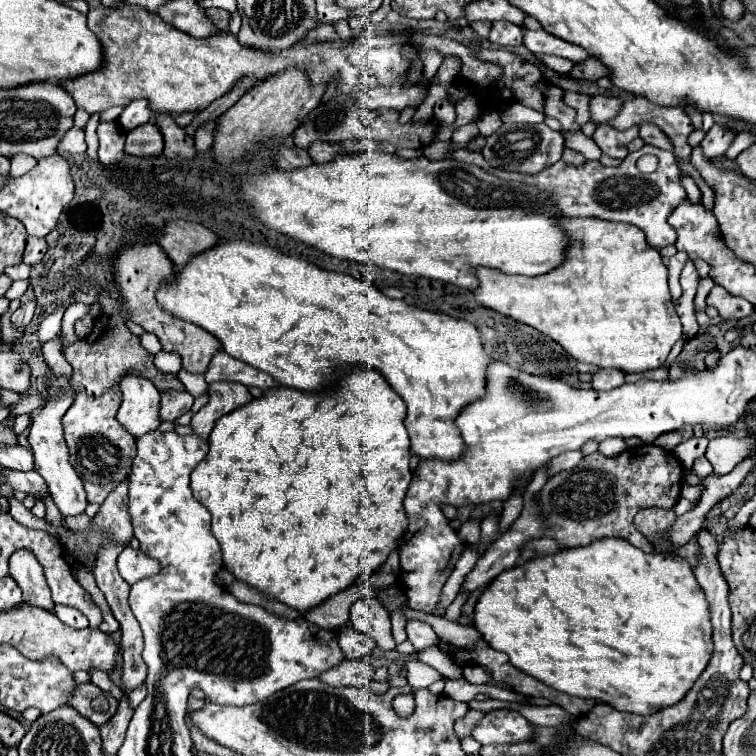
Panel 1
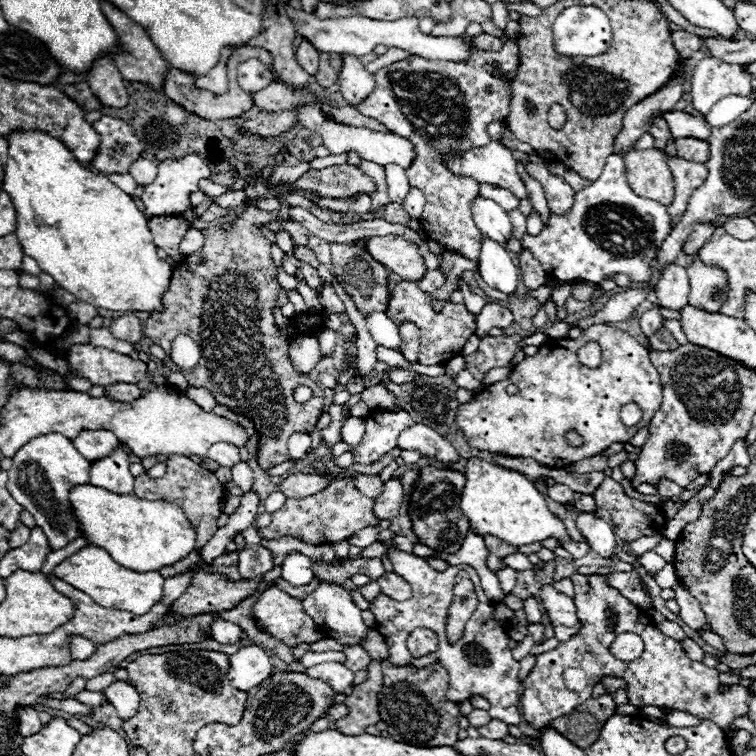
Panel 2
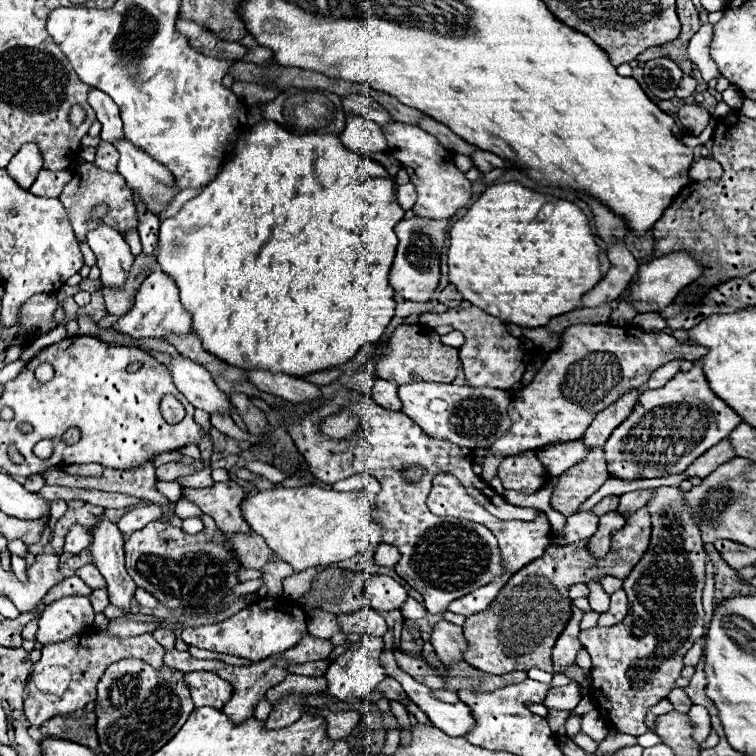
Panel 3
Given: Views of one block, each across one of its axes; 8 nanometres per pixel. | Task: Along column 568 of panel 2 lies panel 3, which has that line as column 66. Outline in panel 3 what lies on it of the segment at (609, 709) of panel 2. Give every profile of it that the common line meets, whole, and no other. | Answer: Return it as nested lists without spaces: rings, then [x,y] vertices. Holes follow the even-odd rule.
[[[82,708],[70,714],[54,716],[40,726],[40,734],[42,738],[70,740],[94,750],[98,746],[98,738],[96,738],[96,714],[94,716],[92,714],[94,712]]]

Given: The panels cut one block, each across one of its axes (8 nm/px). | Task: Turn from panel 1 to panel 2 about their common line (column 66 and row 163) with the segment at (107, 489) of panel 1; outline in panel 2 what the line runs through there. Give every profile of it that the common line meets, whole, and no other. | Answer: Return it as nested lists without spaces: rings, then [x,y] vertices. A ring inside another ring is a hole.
[[[508,40],[504,42],[502,50],[494,52],[494,54],[480,54],[474,52],[472,60],[468,64],[464,62],[442,62],[442,60],[424,60],[418,56],[408,56],[404,60],[398,60],[390,66],[380,68],[374,78],[376,78],[376,88],[374,92],[364,100],[364,104],[358,106],[358,112],[378,120],[380,124],[384,124],[392,134],[396,136],[404,136],[406,140],[412,140],[414,144],[414,162],[410,168],[406,168],[406,176],[410,186],[422,190],[422,194],[426,196],[426,206],[424,212],[420,216],[420,224],[426,232],[426,240],[438,242],[444,250],[456,252],[468,260],[472,260],[474,264],[478,264],[478,256],[480,256],[480,248],[482,248],[482,232],[476,228],[474,220],[472,220],[472,202],[476,196],[480,196],[480,182],[468,178],[468,176],[458,176],[452,174],[446,166],[444,166],[444,154],[448,150],[452,150],[454,154],[466,152],[474,146],[486,146],[490,142],[490,136],[486,132],[486,126],[494,120],[504,120],[508,116],[508,104],[510,104],[510,80],[516,76],[518,70],[518,46],[516,40]],[[494,60],[498,64],[502,64],[502,70],[506,72],[502,78],[496,78],[488,72],[486,64]]]

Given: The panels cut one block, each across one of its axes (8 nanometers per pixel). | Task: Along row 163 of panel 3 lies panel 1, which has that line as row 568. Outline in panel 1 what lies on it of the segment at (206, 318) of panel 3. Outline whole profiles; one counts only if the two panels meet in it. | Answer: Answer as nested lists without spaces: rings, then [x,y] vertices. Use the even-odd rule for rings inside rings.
[[[348,366],[346,372],[340,370],[336,382],[328,386],[326,392],[302,392],[302,390],[280,386],[278,390],[268,390],[260,398],[254,398],[250,404],[232,410],[228,416],[218,418],[210,434],[210,452],[192,470],[190,488],[196,500],[204,502],[204,506],[208,506],[208,510],[212,512],[212,534],[220,542],[224,554],[224,566],[238,580],[262,592],[268,592],[272,598],[300,612],[306,612],[318,606],[320,602],[324,602],[328,596],[348,588],[354,582],[354,578],[368,576],[374,570],[378,570],[386,562],[388,554],[398,548],[408,522],[402,512],[402,500],[412,480],[412,472],[410,472],[410,438],[402,424],[404,416],[406,416],[406,404],[390,388],[390,384],[380,372],[374,372],[366,366]]]

